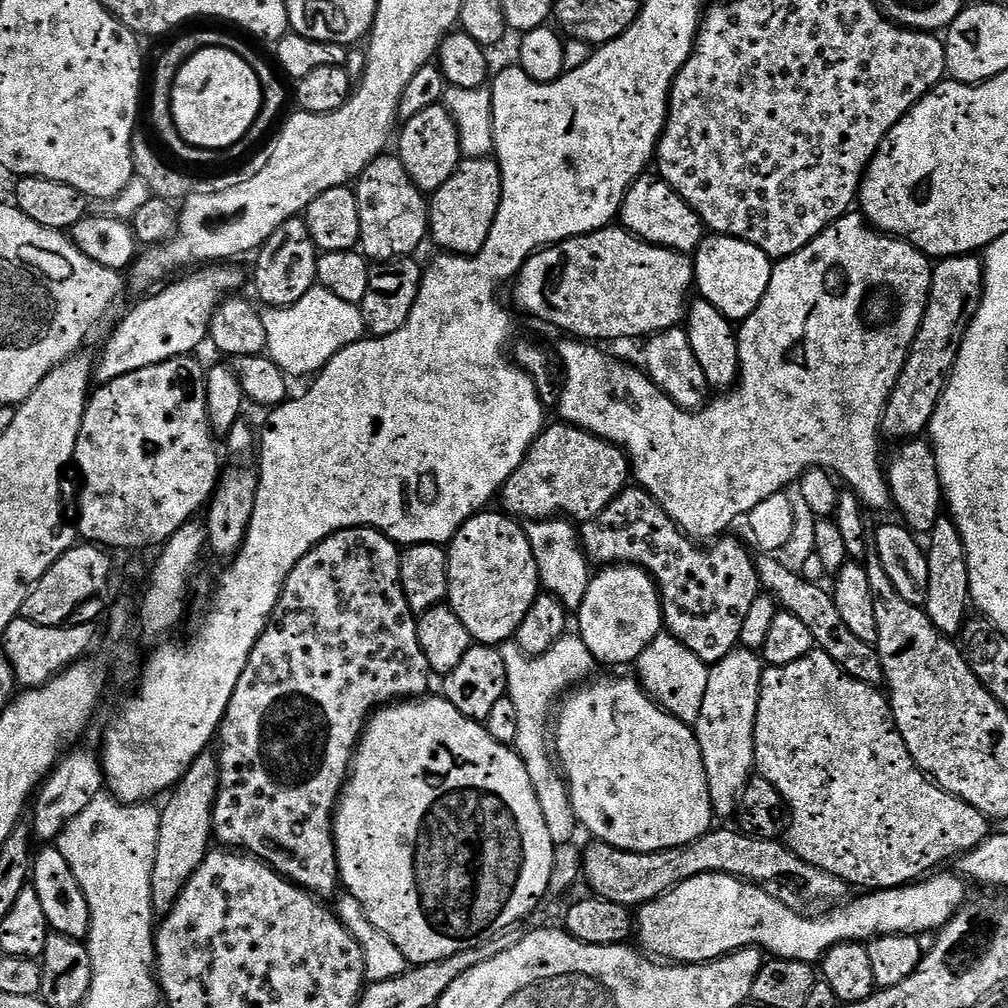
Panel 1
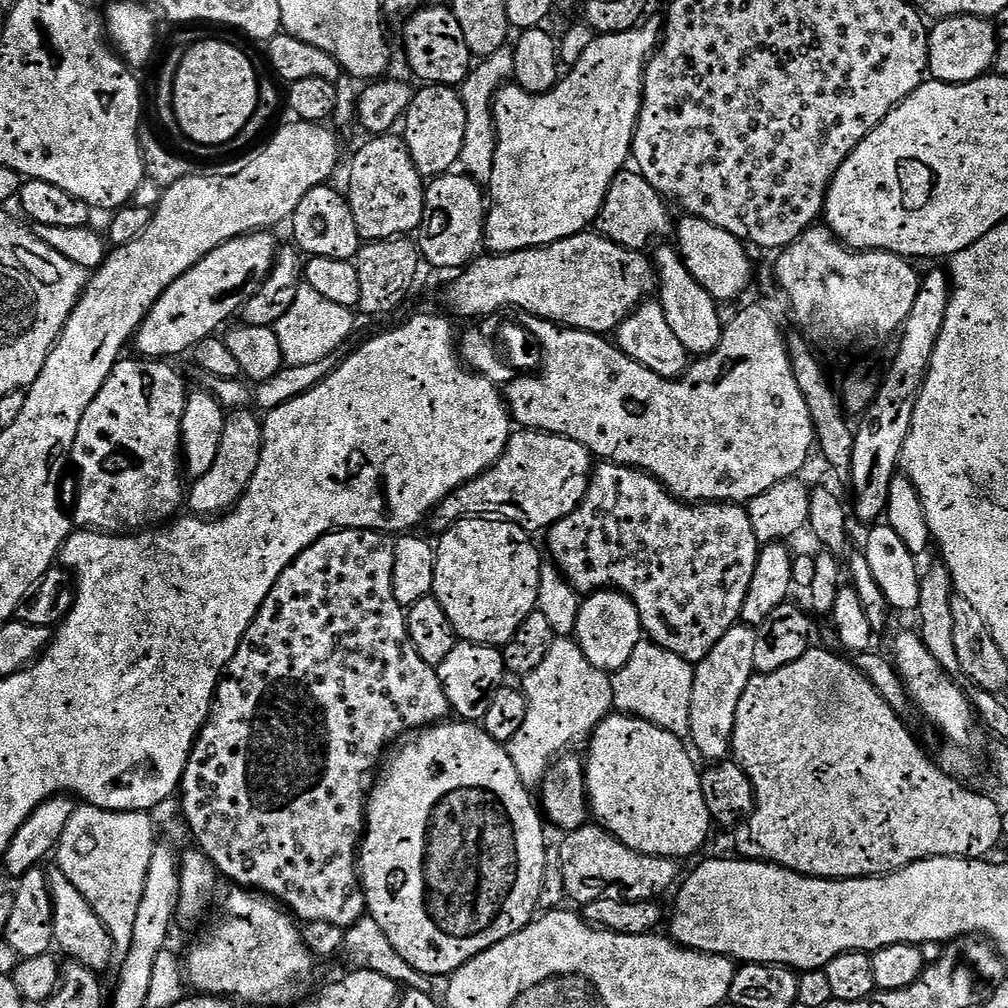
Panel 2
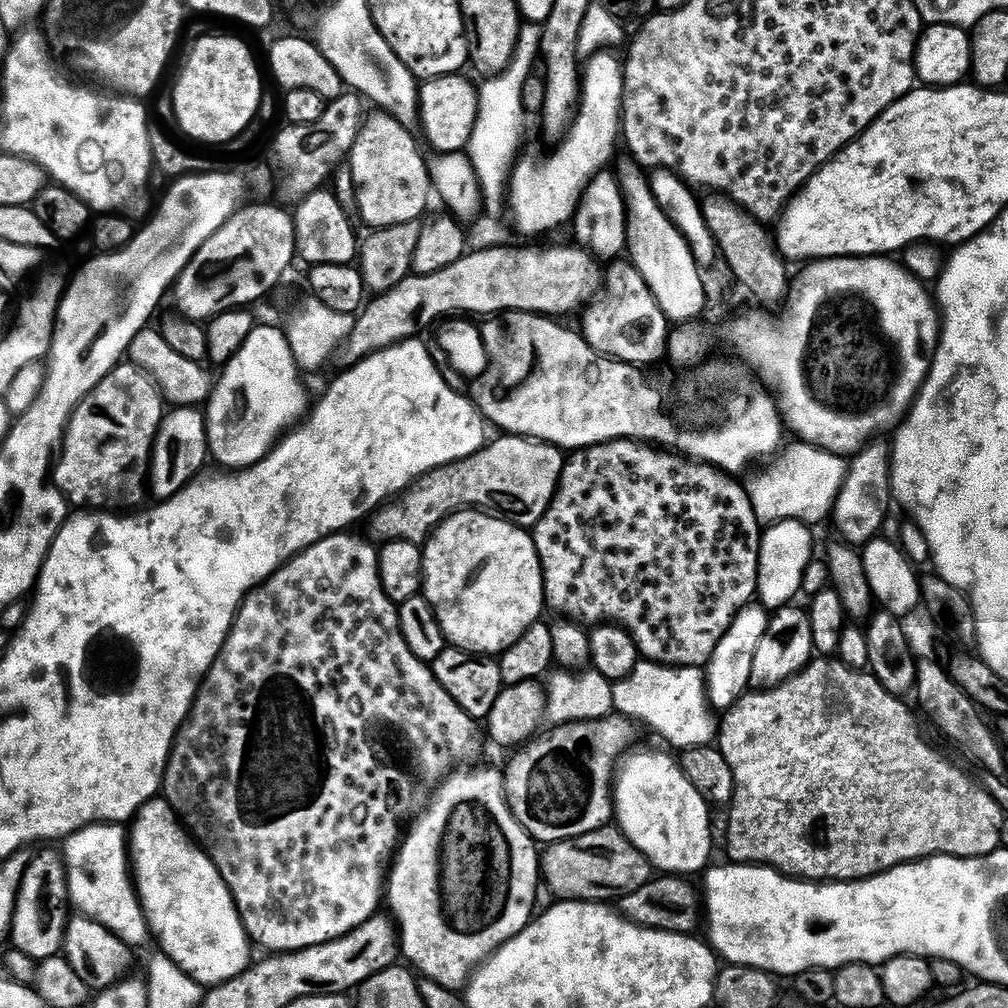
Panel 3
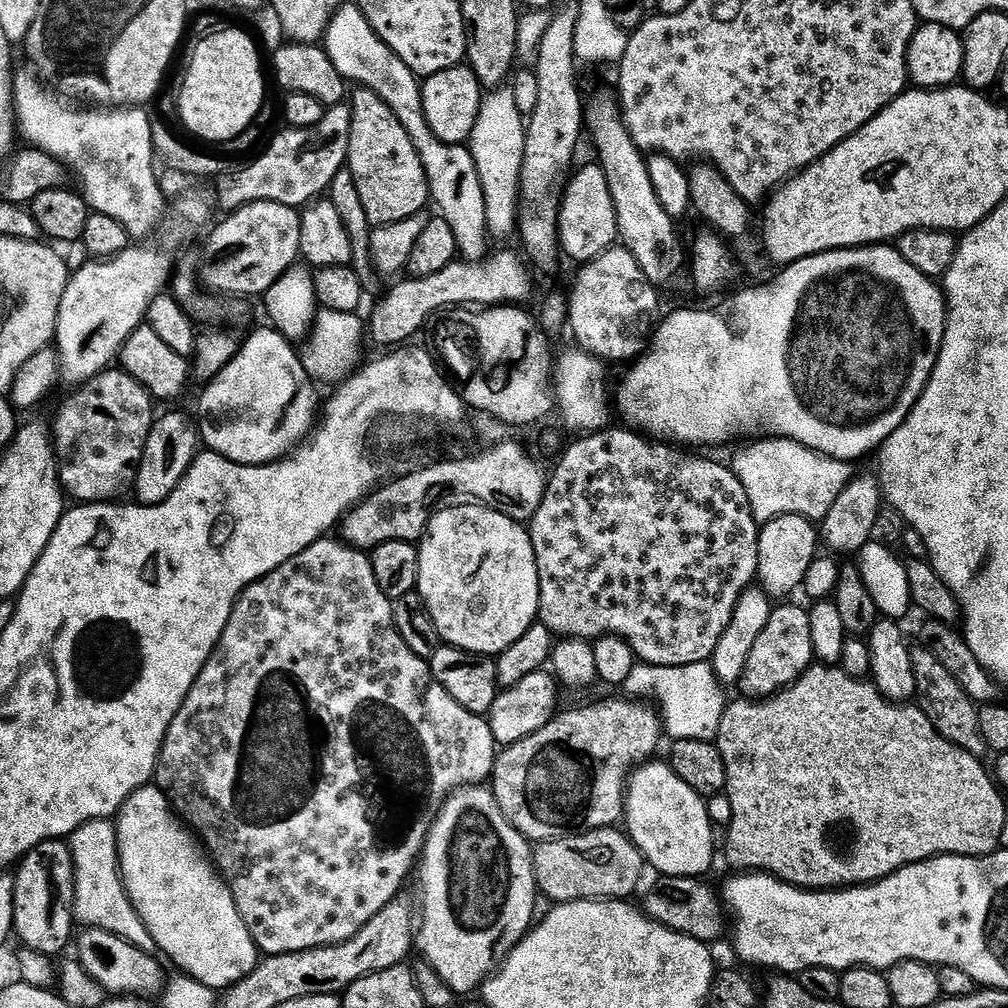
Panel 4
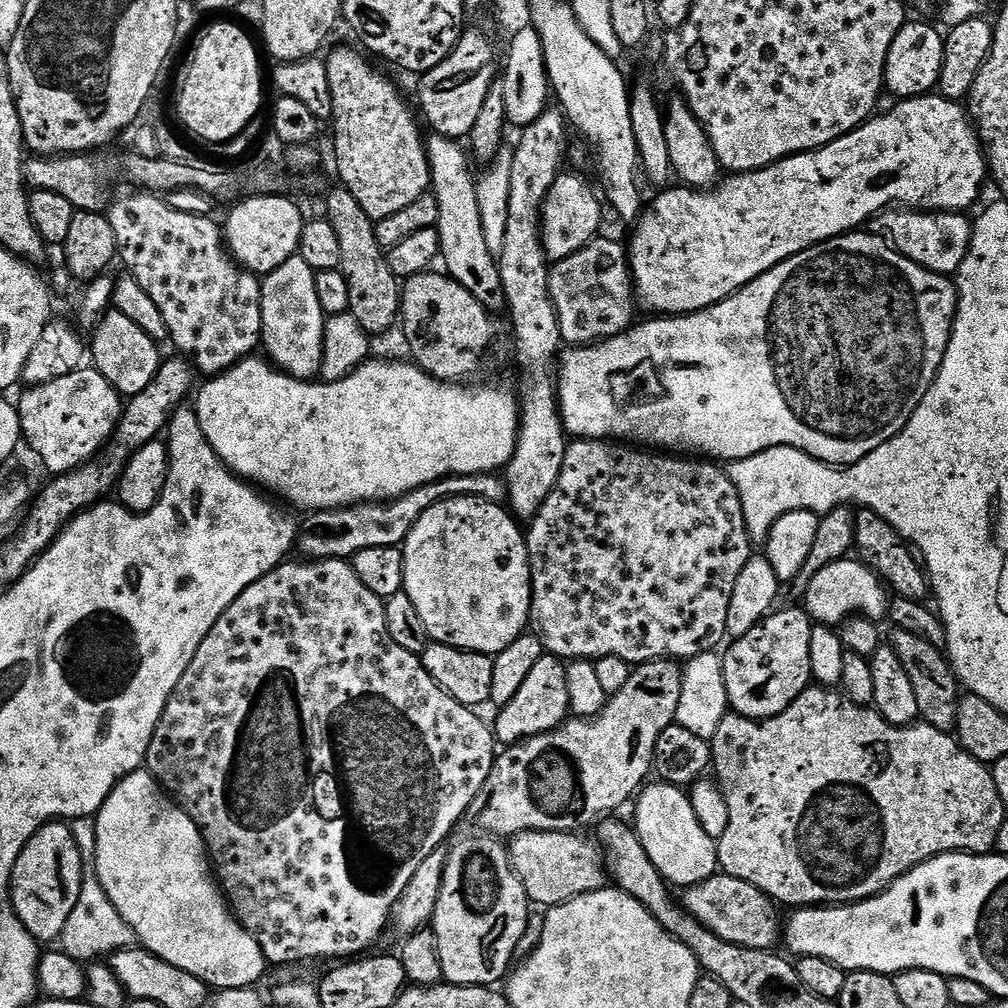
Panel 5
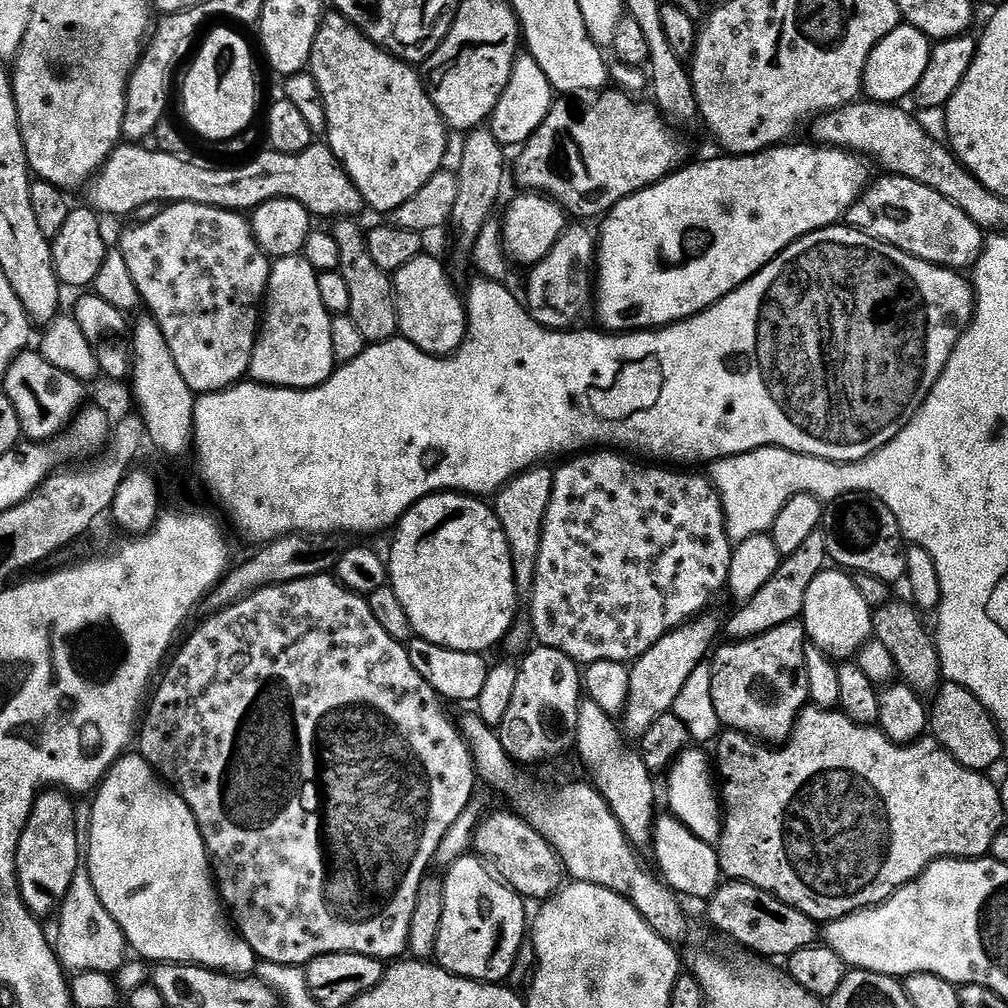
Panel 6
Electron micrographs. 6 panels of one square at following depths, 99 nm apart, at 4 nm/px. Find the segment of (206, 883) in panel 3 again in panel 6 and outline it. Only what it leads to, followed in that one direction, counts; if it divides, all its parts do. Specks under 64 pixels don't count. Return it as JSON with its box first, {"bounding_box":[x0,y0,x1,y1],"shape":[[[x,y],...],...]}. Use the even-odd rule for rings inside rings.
{"bounding_box":[87,752,258,977],"shape":[[[130,752],[120,757],[108,776],[116,781],[112,784],[113,800],[104,808],[104,857],[89,863],[87,869],[98,890],[136,888],[140,884],[140,912],[132,912],[132,922],[118,922],[129,949],[148,962],[199,964],[202,968],[226,972],[229,976],[251,977],[258,957],[238,935],[222,907],[212,862],[204,844],[204,832],[192,805],[182,798],[179,791],[171,792],[167,783],[160,782],[156,788],[158,774],[139,753]]]}

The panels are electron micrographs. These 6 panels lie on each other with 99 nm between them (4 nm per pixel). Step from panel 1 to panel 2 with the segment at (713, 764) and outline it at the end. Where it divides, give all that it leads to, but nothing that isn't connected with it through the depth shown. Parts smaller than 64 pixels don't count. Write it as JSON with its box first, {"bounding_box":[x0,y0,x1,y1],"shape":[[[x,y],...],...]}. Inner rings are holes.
{"bounding_box":[690,626,762,762],"shape":[[[737,626],[730,629],[716,643],[708,657],[695,665],[690,740],[696,743],[697,753],[700,751],[706,759],[712,760],[708,762],[720,762],[727,757],[724,755],[729,755],[740,703],[748,695],[748,684],[758,672],[758,653],[762,648],[762,640],[756,634],[755,627]]]}

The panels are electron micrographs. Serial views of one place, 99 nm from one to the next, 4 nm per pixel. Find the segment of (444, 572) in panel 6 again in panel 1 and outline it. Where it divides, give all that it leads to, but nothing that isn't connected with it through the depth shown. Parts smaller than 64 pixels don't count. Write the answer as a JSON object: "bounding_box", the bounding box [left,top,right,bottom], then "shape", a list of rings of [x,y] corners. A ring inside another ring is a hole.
{"bounding_box":[446,511,541,646],"shape":[[[492,511],[471,516],[447,545],[446,604],[462,620],[477,645],[500,646],[515,637],[518,626],[522,626],[522,618],[526,618],[526,610],[530,610],[541,587],[527,531],[503,511]]]}

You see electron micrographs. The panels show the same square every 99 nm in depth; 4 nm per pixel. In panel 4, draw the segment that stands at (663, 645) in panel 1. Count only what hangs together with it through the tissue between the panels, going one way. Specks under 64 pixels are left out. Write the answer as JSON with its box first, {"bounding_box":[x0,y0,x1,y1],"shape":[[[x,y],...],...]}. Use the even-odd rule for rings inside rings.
{"bounding_box":[622,661,728,741],"shape":[[[709,661],[680,667],[654,667],[640,662],[630,672],[622,688],[632,698],[648,698],[652,693],[656,696],[655,701],[663,714],[665,733],[671,739],[715,741],[722,714],[728,705],[728,698],[724,696],[725,687]]]}

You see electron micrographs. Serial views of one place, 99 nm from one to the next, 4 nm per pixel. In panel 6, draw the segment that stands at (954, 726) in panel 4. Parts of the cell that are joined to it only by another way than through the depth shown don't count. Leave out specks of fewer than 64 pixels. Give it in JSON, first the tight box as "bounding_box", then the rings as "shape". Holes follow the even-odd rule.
{"bounding_box":[872,598,942,694],"shape":[[[892,598],[882,607],[875,609],[872,613],[872,631],[875,639],[880,640],[882,646],[886,646],[886,650],[890,650],[899,679],[903,683],[919,694],[935,693],[942,684],[939,650],[930,628],[928,630],[920,621],[921,613],[909,604],[904,600]]]}

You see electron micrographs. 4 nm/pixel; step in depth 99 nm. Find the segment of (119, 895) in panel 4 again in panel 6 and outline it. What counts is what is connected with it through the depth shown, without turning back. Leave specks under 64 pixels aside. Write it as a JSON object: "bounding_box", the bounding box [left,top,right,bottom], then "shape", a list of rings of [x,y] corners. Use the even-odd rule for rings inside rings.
{"bounding_box":[54,867,130,974],"shape":[[[87,867],[71,873],[70,890],[63,904],[58,909],[60,929],[54,932],[54,947],[61,965],[69,973],[77,972],[106,972],[115,974],[126,963],[130,956],[128,940],[122,934],[118,922],[102,906],[102,898],[94,890],[94,882],[90,878]]]}

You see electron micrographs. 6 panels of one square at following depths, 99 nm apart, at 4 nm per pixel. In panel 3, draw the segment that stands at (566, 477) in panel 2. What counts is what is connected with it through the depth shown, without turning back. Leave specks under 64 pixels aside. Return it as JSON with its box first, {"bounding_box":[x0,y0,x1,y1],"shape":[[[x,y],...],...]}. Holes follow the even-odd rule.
{"bounding_box":[371,436,565,546],"shape":[[[497,436],[481,452],[424,476],[403,498],[373,512],[371,535],[380,542],[405,540],[423,546],[448,516],[465,510],[495,514],[521,528],[535,528],[560,490],[565,453],[553,444],[530,436]]]}

